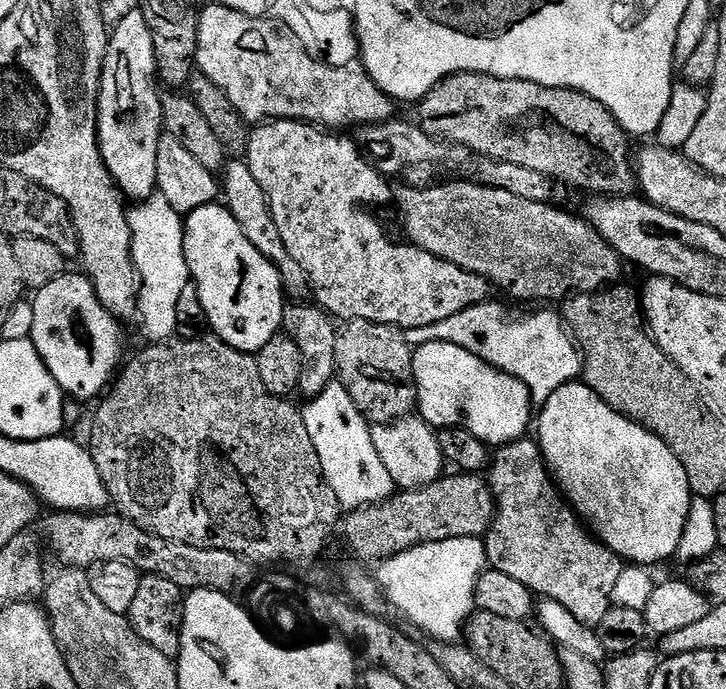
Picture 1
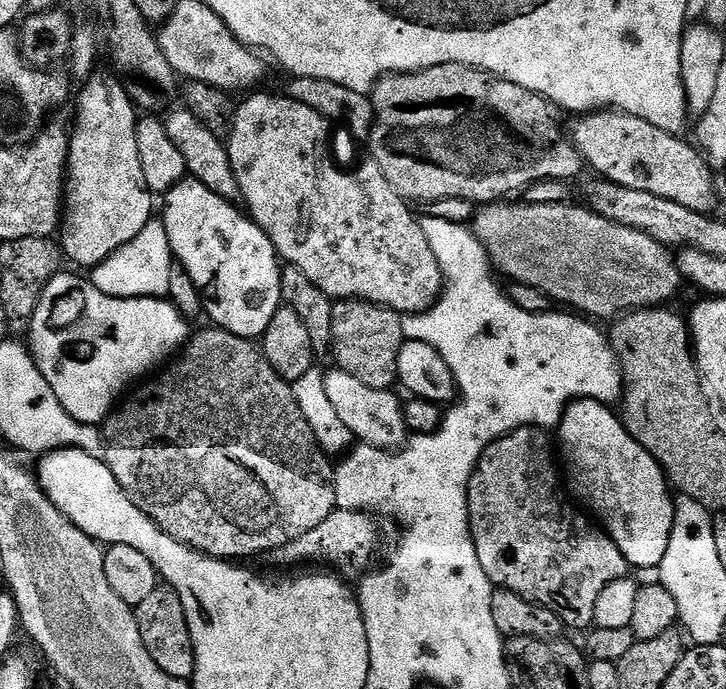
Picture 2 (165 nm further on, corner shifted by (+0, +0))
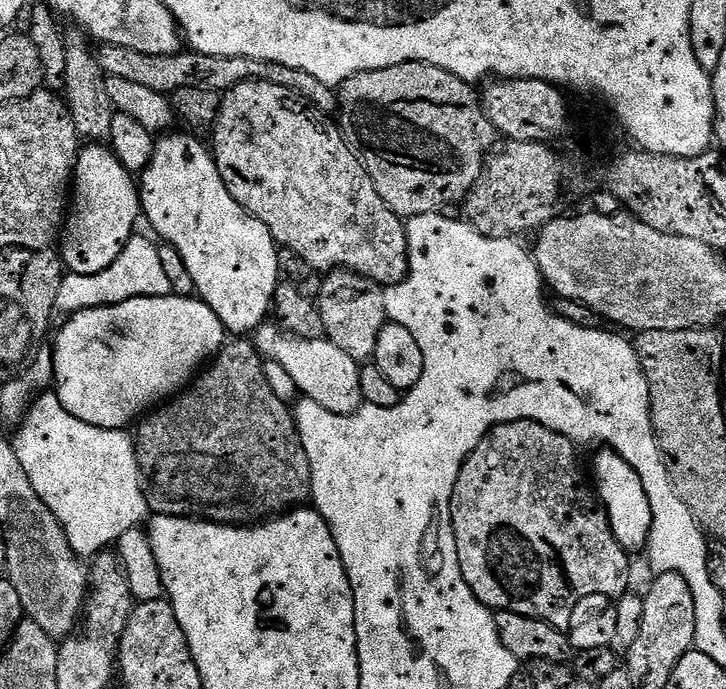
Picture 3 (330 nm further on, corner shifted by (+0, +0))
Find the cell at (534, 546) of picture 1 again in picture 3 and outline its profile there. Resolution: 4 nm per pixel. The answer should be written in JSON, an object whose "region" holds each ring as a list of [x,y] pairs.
{"region":[[[533,420],[506,422],[485,436],[458,474],[452,525],[462,574],[474,595],[497,613],[522,614],[568,630],[581,607],[580,600],[587,596],[619,598],[629,591],[629,553],[616,537],[589,477],[584,477],[576,448],[577,441]]]}

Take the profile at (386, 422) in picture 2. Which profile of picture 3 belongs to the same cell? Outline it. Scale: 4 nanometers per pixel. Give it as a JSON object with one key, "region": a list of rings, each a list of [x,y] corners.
{"region":[[[265,322],[256,329],[254,343],[265,361],[277,364],[296,379],[303,395],[321,404],[323,408],[338,414],[350,415],[364,407],[366,399],[360,381],[361,365],[346,350],[339,348],[333,340],[307,340],[304,334],[288,331],[279,323]]]}

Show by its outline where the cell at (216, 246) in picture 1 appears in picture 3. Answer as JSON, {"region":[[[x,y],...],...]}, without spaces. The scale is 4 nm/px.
{"region":[[[164,134],[156,140],[155,154],[152,156],[151,163],[142,173],[142,212],[152,223],[152,228],[157,232],[155,235],[159,237],[165,245],[171,246],[179,252],[180,257],[184,259],[184,265],[188,267],[188,273],[192,275],[192,280],[196,284],[196,292],[199,299],[206,301],[209,306],[218,314],[221,322],[224,323],[225,329],[232,334],[252,334],[261,324],[269,319],[268,311],[273,311],[273,300],[275,298],[276,288],[282,281],[280,275],[280,252],[276,240],[272,237],[272,232],[257,216],[253,216],[251,212],[247,212],[234,198],[234,194],[228,188],[227,182],[222,178],[222,174],[216,165],[215,155],[210,151],[209,145],[204,144],[196,136],[172,136],[173,134]]]}

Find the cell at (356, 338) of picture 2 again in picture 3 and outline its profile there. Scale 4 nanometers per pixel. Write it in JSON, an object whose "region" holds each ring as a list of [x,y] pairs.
{"region":[[[333,270],[324,276],[324,285],[318,297],[318,307],[327,339],[346,350],[358,362],[368,362],[375,357],[384,325],[389,323],[384,288],[351,270]]]}

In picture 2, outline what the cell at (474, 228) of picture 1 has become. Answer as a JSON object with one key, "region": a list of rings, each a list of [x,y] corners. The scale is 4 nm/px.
{"region":[[[512,202],[483,205],[477,211],[480,213],[476,221],[471,221],[472,233],[478,242],[482,242],[493,269],[501,277],[509,276],[509,281],[534,286],[534,290],[542,290],[542,294],[549,296],[557,305],[565,304],[568,307],[565,309],[575,310],[597,321],[611,321],[638,308],[667,305],[667,300],[674,299],[682,285],[677,257],[663,244],[654,242],[650,234],[642,234],[642,230],[610,222],[587,206],[508,203]]]}

